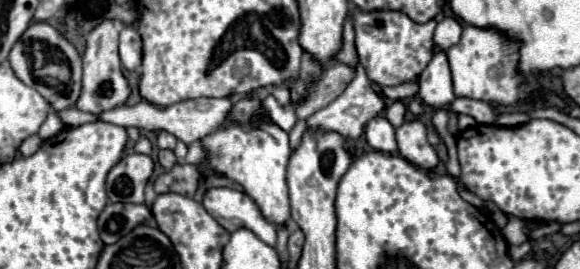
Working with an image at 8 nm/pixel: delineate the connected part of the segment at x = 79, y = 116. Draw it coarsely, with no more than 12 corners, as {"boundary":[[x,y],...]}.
{"boundary":[[68,109],[60,115],[64,123],[82,125],[94,121],[92,113]]}

